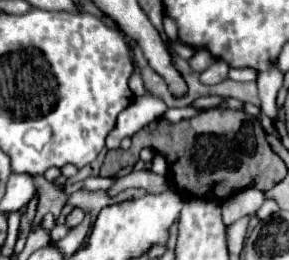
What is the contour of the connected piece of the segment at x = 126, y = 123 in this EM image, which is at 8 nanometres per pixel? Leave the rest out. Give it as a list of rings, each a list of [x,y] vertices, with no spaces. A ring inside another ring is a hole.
[[[139,96],[139,98],[135,98],[131,102],[131,106],[127,106],[127,110],[123,110],[119,114],[119,118],[115,122],[115,130],[111,130],[111,134],[107,136],[105,146],[107,148],[119,148],[119,142],[125,136],[133,136],[143,126],[147,126],[155,118],[163,116],[165,110],[169,110],[167,104],[163,104],[155,96]]]

